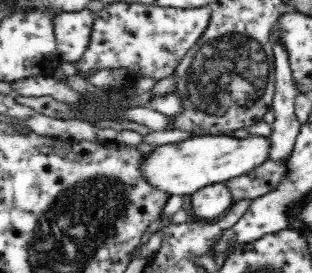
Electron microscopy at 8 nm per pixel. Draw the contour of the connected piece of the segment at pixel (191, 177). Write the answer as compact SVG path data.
M250 134L249 137L203 135L168 143L155 148L143 159L141 172L145 180L157 190L169 195L191 195L198 189L223 184L229 179L245 175L269 160L270 136Z

